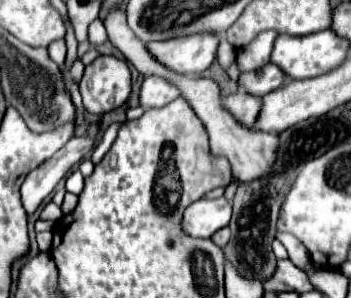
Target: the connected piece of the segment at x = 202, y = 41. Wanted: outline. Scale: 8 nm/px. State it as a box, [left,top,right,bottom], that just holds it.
[148,31,220,75]

